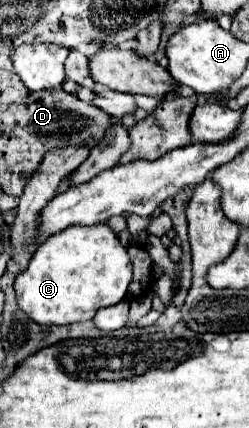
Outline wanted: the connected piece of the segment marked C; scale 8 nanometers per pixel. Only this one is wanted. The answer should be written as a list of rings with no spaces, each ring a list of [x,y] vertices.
[[[106,223],[92,227],[76,225],[40,243],[26,271],[16,277],[16,299],[18,307],[42,325],[84,323],[96,315],[96,327],[102,331],[114,331],[124,327],[128,321],[130,303],[124,297],[130,281],[132,261],[118,239],[118,233]]]

